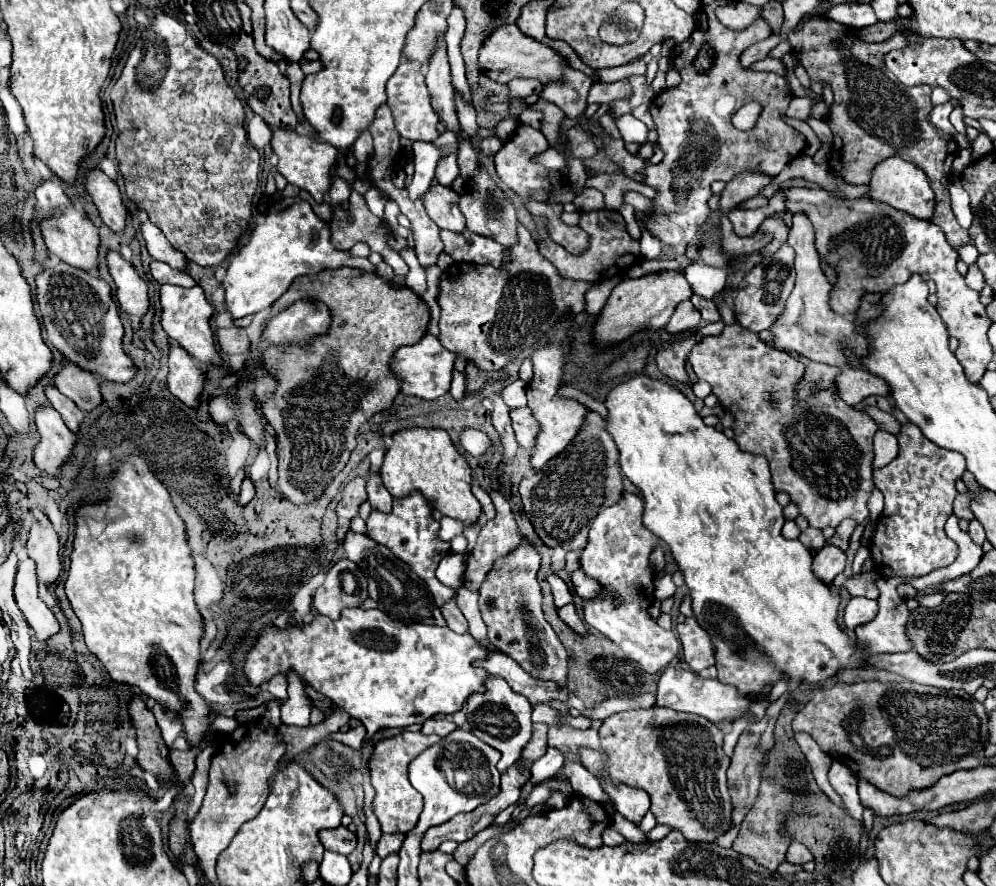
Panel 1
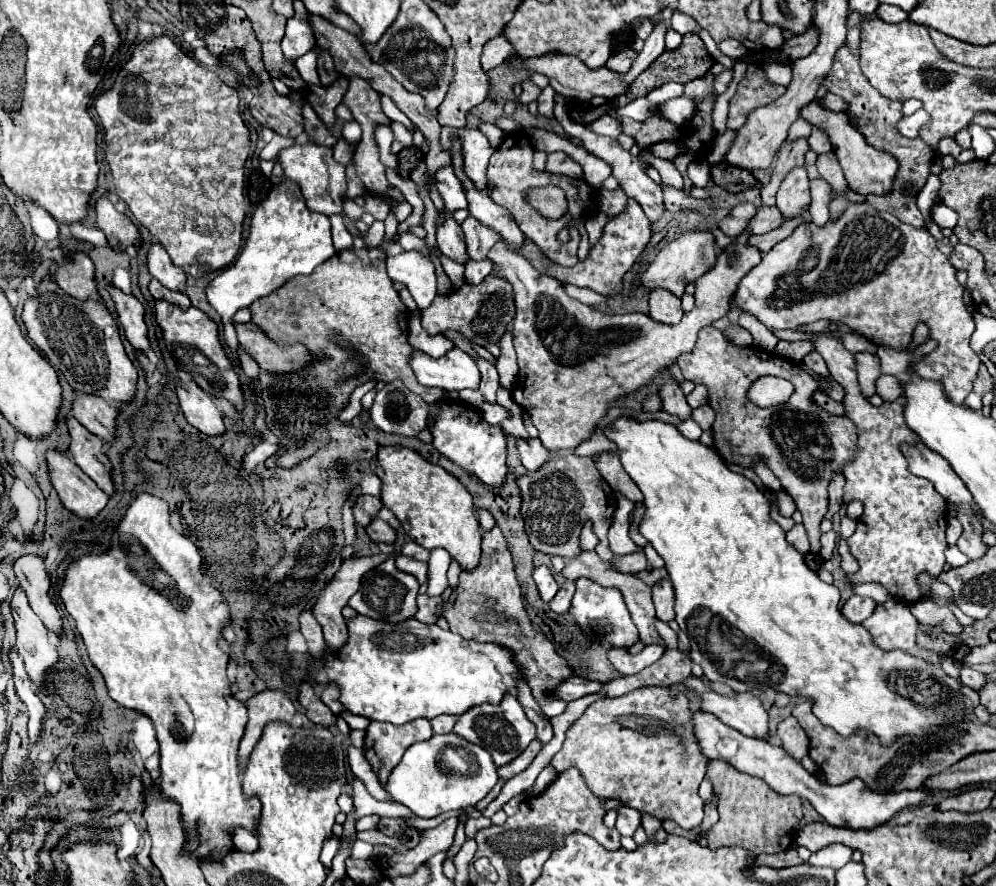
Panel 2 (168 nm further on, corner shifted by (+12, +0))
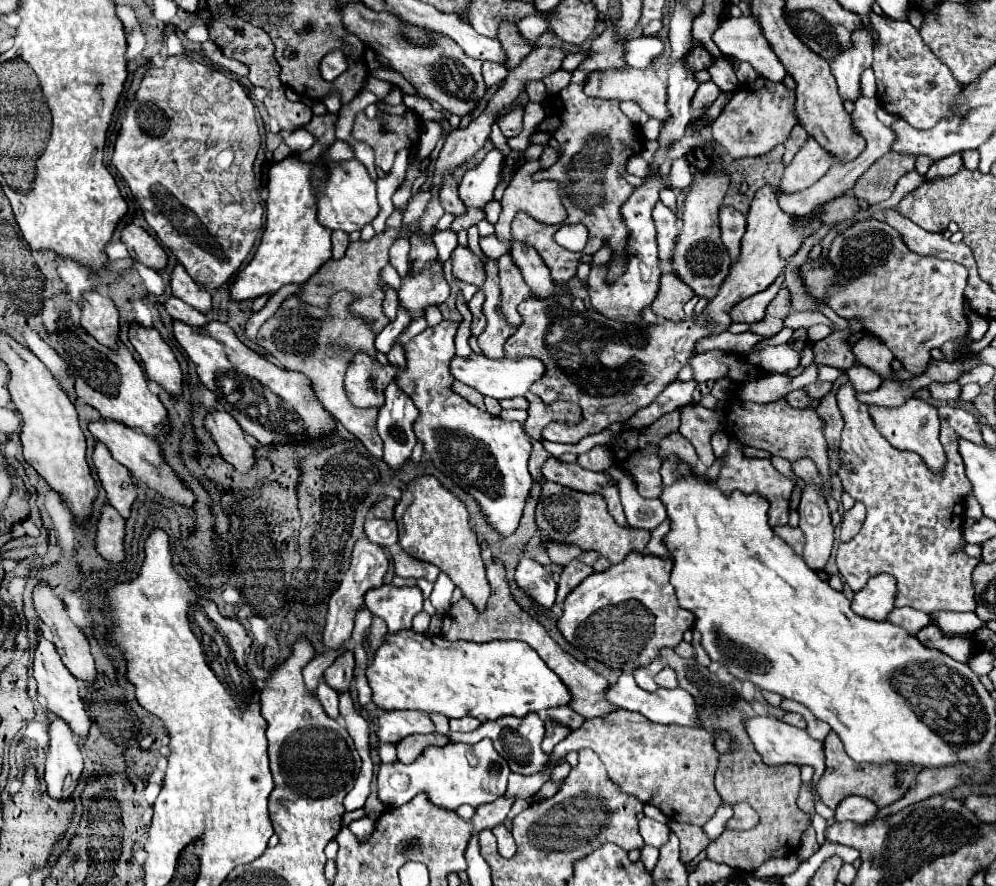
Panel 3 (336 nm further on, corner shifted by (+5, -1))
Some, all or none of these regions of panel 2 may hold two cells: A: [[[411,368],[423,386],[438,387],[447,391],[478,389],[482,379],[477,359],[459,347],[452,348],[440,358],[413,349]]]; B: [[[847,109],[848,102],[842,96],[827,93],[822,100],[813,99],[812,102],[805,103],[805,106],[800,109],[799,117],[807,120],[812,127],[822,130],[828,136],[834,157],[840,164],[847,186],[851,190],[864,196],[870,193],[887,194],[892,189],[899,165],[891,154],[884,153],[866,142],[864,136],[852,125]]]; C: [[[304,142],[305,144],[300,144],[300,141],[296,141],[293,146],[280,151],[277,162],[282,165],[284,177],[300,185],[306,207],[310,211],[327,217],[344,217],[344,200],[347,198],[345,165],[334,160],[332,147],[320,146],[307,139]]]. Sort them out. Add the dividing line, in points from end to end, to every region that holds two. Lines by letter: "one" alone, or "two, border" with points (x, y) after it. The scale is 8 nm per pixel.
A: one
B: two, border (822, 100), (821, 102), (828, 108), (845, 110)
C: one

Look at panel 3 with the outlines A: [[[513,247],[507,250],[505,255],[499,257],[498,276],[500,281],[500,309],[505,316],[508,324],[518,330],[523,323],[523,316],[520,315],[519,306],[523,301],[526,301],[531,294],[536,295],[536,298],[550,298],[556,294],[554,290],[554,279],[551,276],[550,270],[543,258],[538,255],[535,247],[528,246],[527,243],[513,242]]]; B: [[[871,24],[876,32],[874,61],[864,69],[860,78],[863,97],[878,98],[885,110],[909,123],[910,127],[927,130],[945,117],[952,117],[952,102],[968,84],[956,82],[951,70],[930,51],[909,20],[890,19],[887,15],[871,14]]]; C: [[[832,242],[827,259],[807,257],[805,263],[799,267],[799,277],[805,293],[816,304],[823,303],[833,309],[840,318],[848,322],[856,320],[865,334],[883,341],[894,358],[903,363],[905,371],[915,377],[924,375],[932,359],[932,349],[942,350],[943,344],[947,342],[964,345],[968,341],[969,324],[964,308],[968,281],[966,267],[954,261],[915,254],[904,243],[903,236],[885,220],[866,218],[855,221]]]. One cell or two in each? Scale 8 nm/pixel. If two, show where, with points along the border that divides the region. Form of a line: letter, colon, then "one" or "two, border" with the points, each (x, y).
A: two, border (510, 250), (511, 260), (519, 269), (531, 293)
B: two, border (872, 66), (876, 80), (876, 97)
C: one

